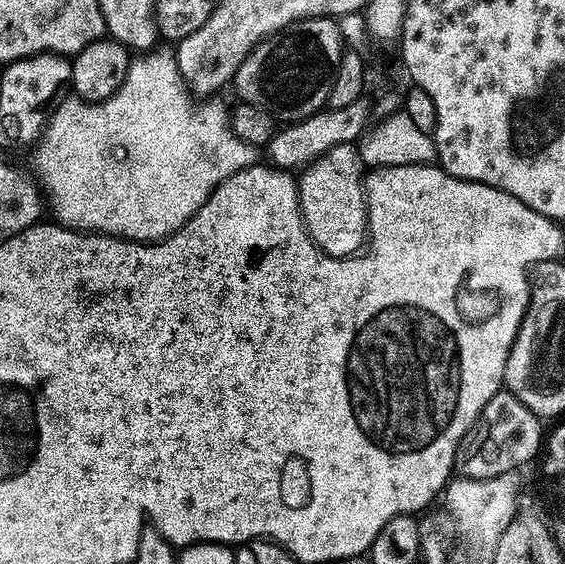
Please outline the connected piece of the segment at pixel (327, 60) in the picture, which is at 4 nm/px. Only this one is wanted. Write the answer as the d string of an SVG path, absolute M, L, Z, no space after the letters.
M331 16L306 17L302 21L295 21L283 32L273 33L265 41L252 48L252 52L240 66L234 78L236 93L245 105L262 107L272 114L280 123L295 123L305 121L312 114L321 112L327 106L330 87L340 70L340 64L346 52L344 37L335 25Z

